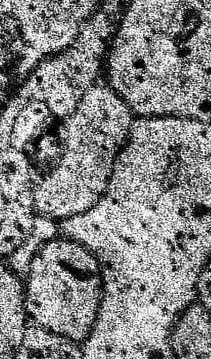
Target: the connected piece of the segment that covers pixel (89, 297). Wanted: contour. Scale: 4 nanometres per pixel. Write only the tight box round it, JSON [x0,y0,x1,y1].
[26,240,104,342]

